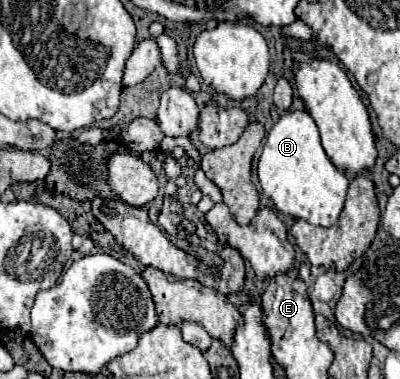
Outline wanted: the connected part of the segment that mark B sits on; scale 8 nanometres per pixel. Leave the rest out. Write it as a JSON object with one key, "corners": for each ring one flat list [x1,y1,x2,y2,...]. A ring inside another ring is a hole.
{"corners":[[299,110,281,116,269,130,257,164,257,178,263,194,275,204,277,212,315,226,331,226,339,220,349,186,347,174,339,172,327,158,317,124,307,112]]}

